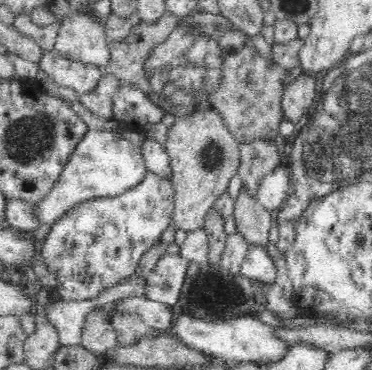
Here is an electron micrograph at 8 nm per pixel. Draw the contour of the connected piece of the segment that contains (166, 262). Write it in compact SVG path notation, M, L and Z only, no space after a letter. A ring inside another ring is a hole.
M164 253L156 261L152 271L144 276L144 297L174 306L179 300L188 262L179 253Z

